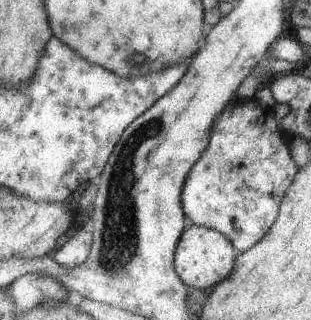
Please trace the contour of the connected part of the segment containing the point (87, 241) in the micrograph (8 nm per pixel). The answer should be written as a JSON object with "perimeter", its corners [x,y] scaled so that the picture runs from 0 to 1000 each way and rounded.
{"perimeter":[[[251,713],[241,738],[228,741],[174,794],[174,809],[193,834],[241,844],[283,819],[299,769],[299,722],[293,713]]]}

